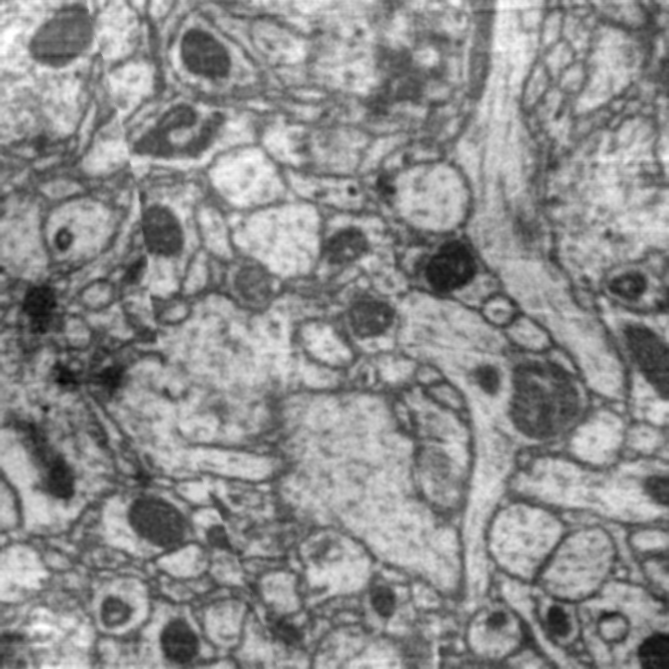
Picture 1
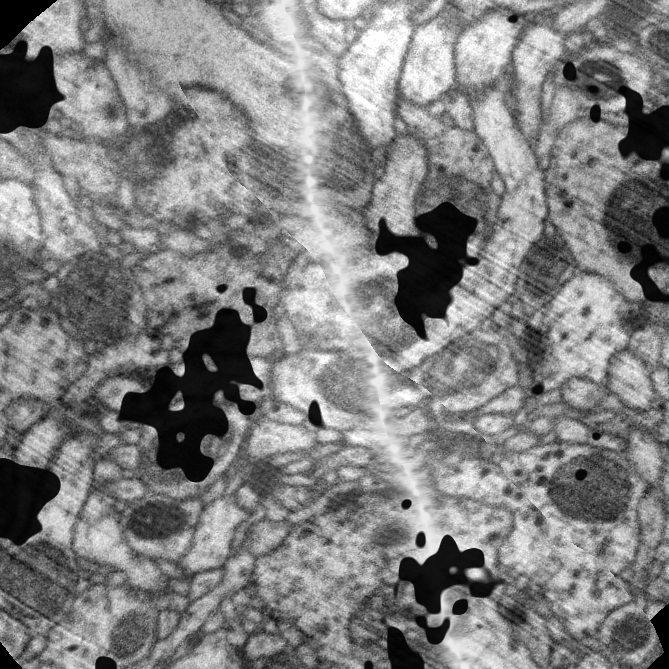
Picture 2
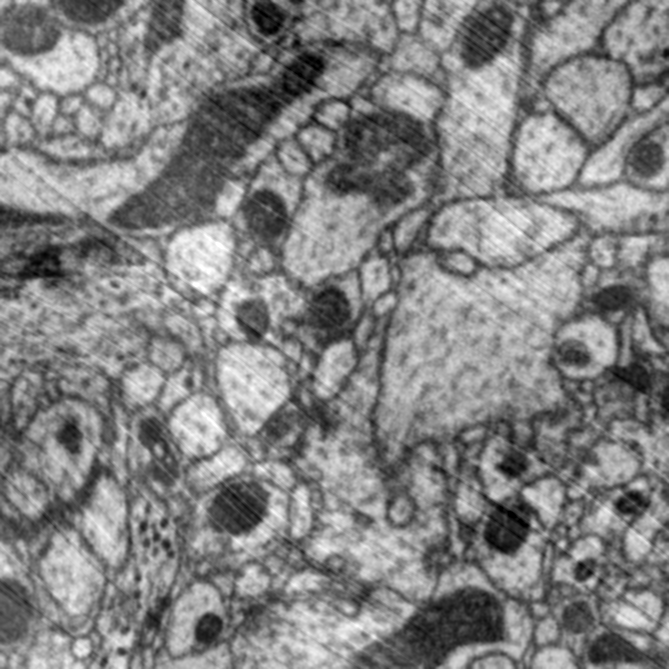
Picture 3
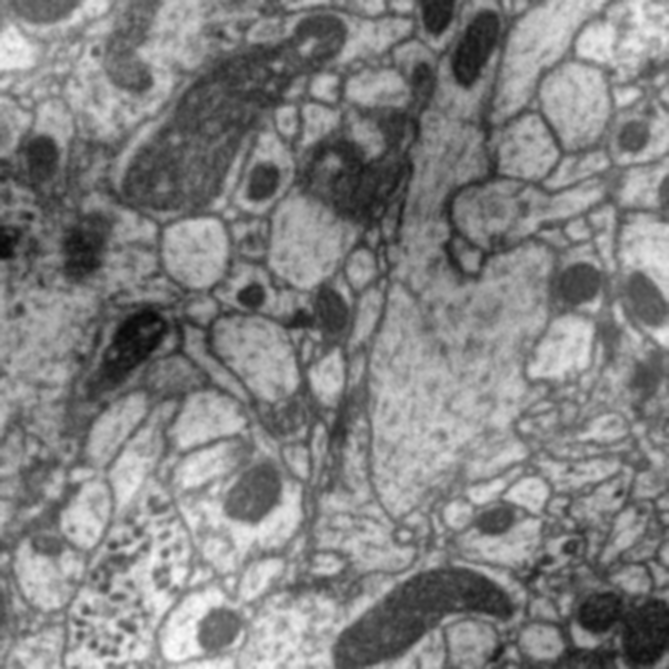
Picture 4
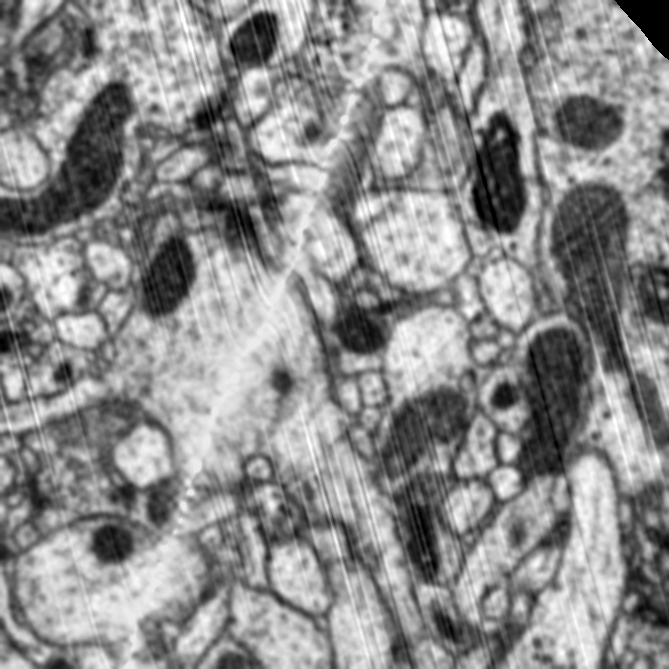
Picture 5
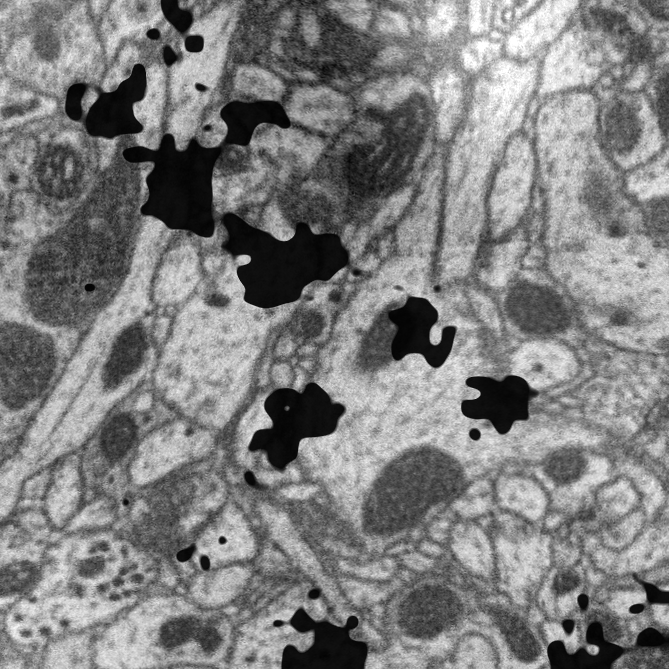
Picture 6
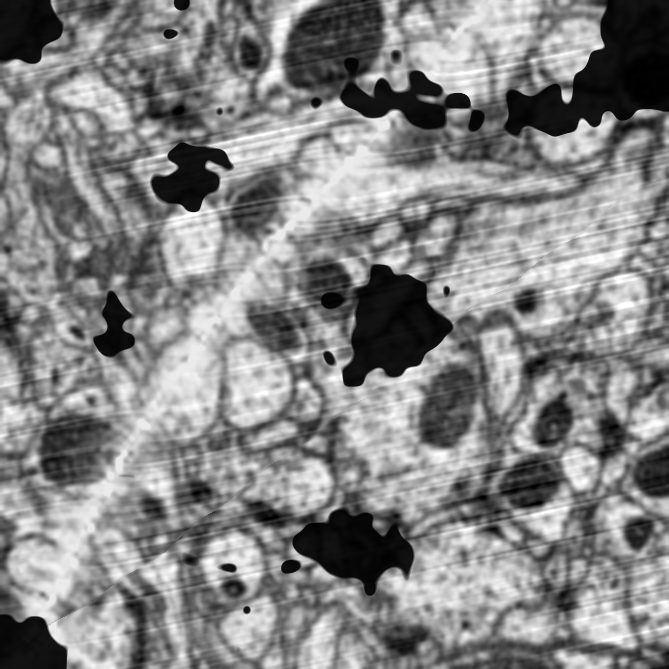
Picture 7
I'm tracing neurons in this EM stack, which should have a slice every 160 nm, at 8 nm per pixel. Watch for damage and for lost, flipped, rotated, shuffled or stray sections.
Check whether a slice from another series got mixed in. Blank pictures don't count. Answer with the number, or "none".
2

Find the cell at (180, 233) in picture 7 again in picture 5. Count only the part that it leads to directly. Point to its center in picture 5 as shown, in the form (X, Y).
(505, 287)

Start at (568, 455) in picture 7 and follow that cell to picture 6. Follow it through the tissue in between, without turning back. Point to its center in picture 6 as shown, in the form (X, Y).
(518, 494)

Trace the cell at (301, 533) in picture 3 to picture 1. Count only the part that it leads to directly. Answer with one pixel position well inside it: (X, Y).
(108, 323)

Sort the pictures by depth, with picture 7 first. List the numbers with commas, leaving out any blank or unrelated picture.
7, 1, 3, 4, 5, 6

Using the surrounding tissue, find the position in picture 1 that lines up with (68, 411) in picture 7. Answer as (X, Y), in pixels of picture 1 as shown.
(252, 70)

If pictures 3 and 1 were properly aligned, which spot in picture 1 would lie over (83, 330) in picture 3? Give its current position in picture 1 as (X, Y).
(324, 67)

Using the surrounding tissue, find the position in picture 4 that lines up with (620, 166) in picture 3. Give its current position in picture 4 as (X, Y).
(612, 153)

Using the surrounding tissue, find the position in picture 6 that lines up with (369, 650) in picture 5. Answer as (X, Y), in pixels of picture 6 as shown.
(522, 70)

